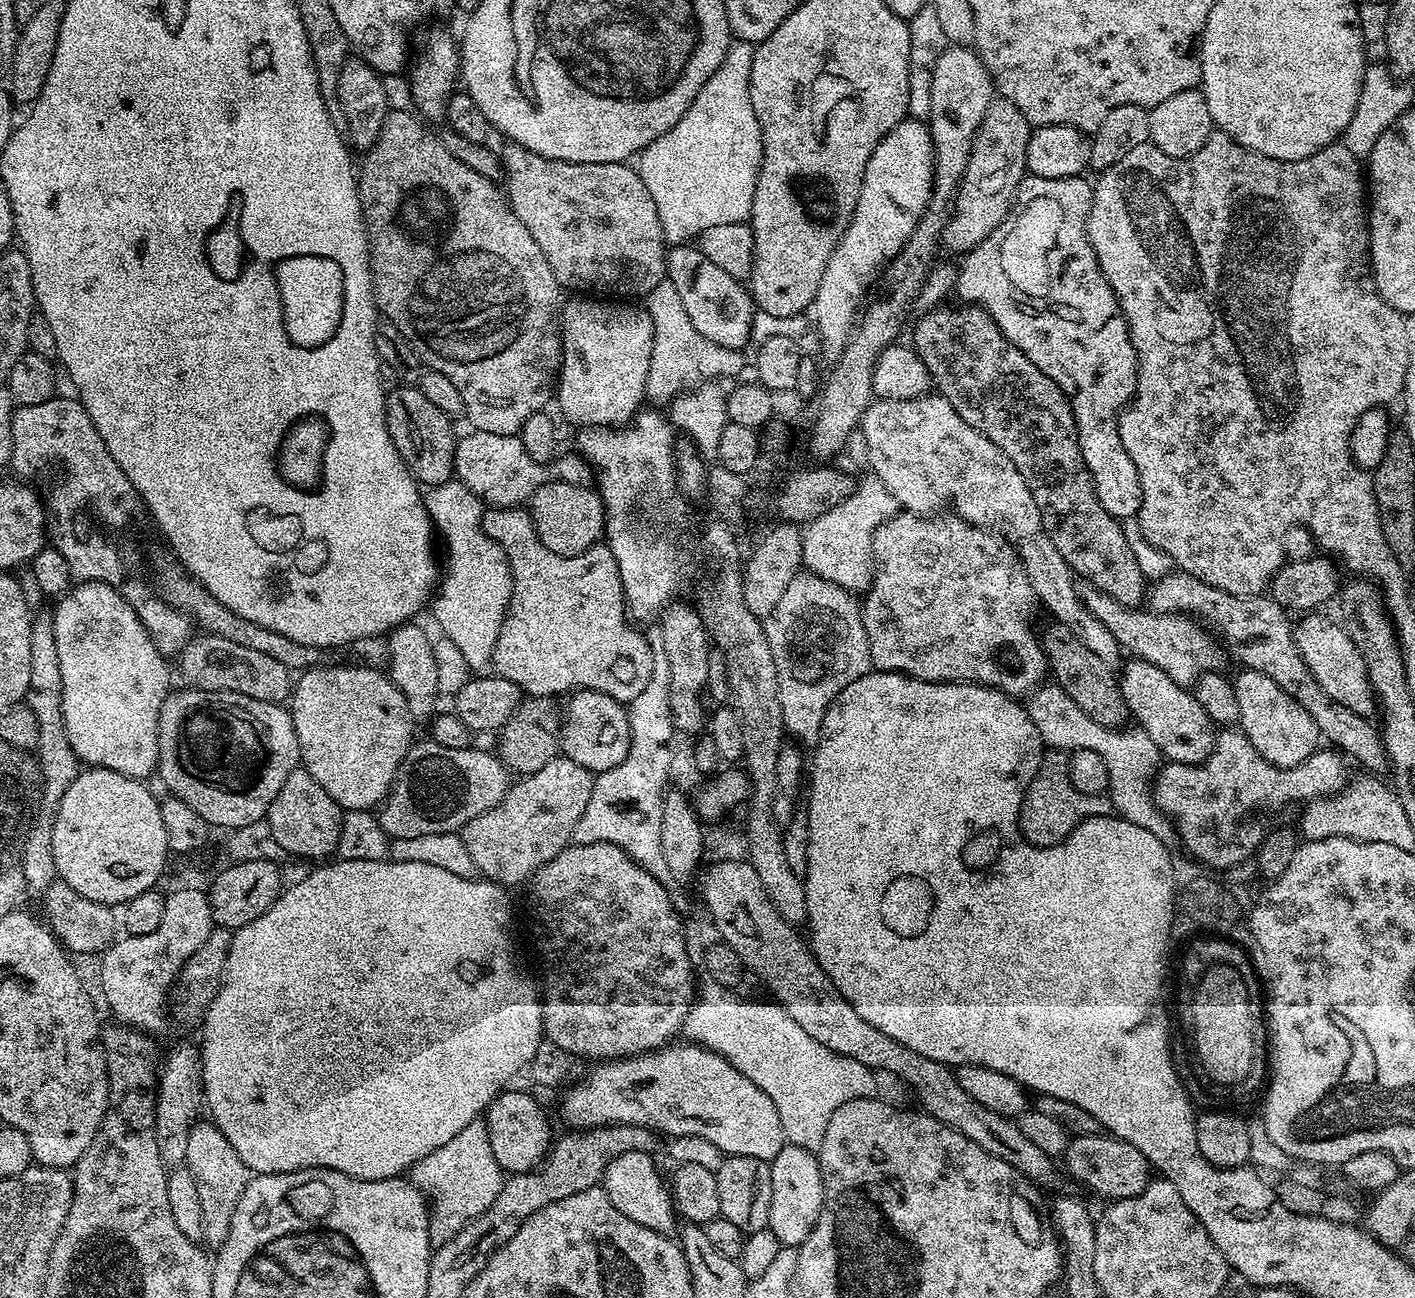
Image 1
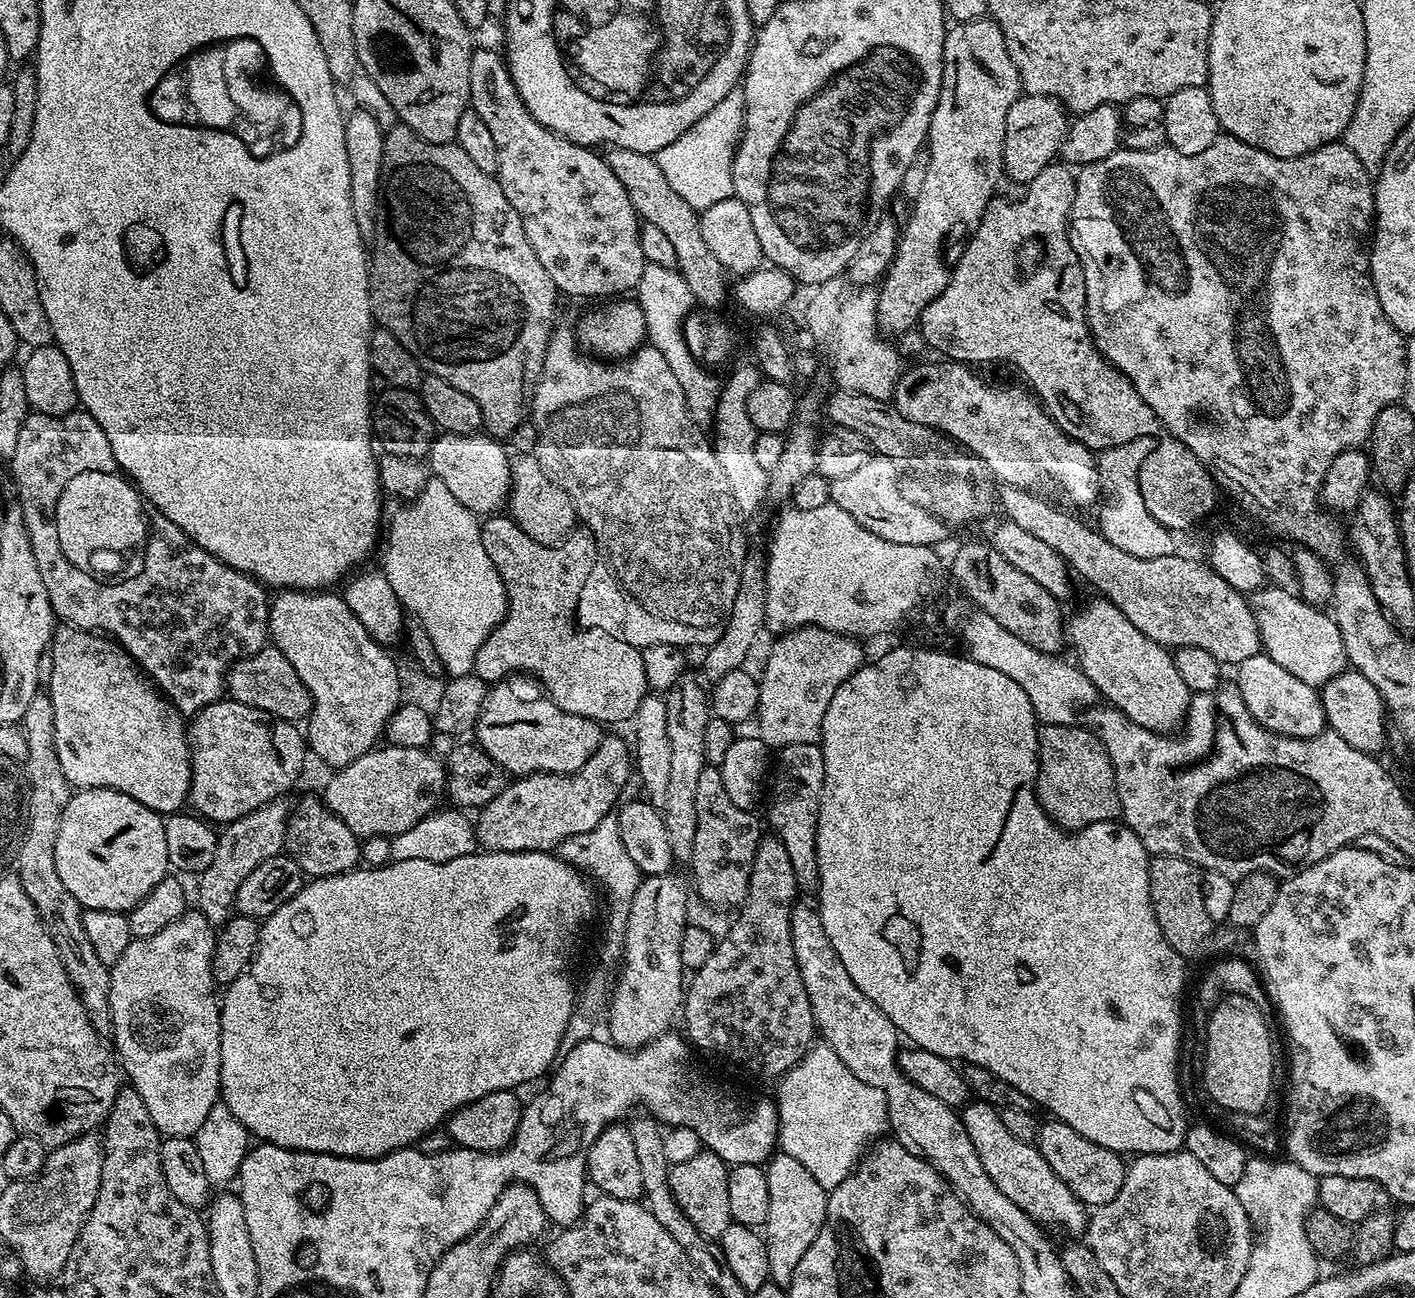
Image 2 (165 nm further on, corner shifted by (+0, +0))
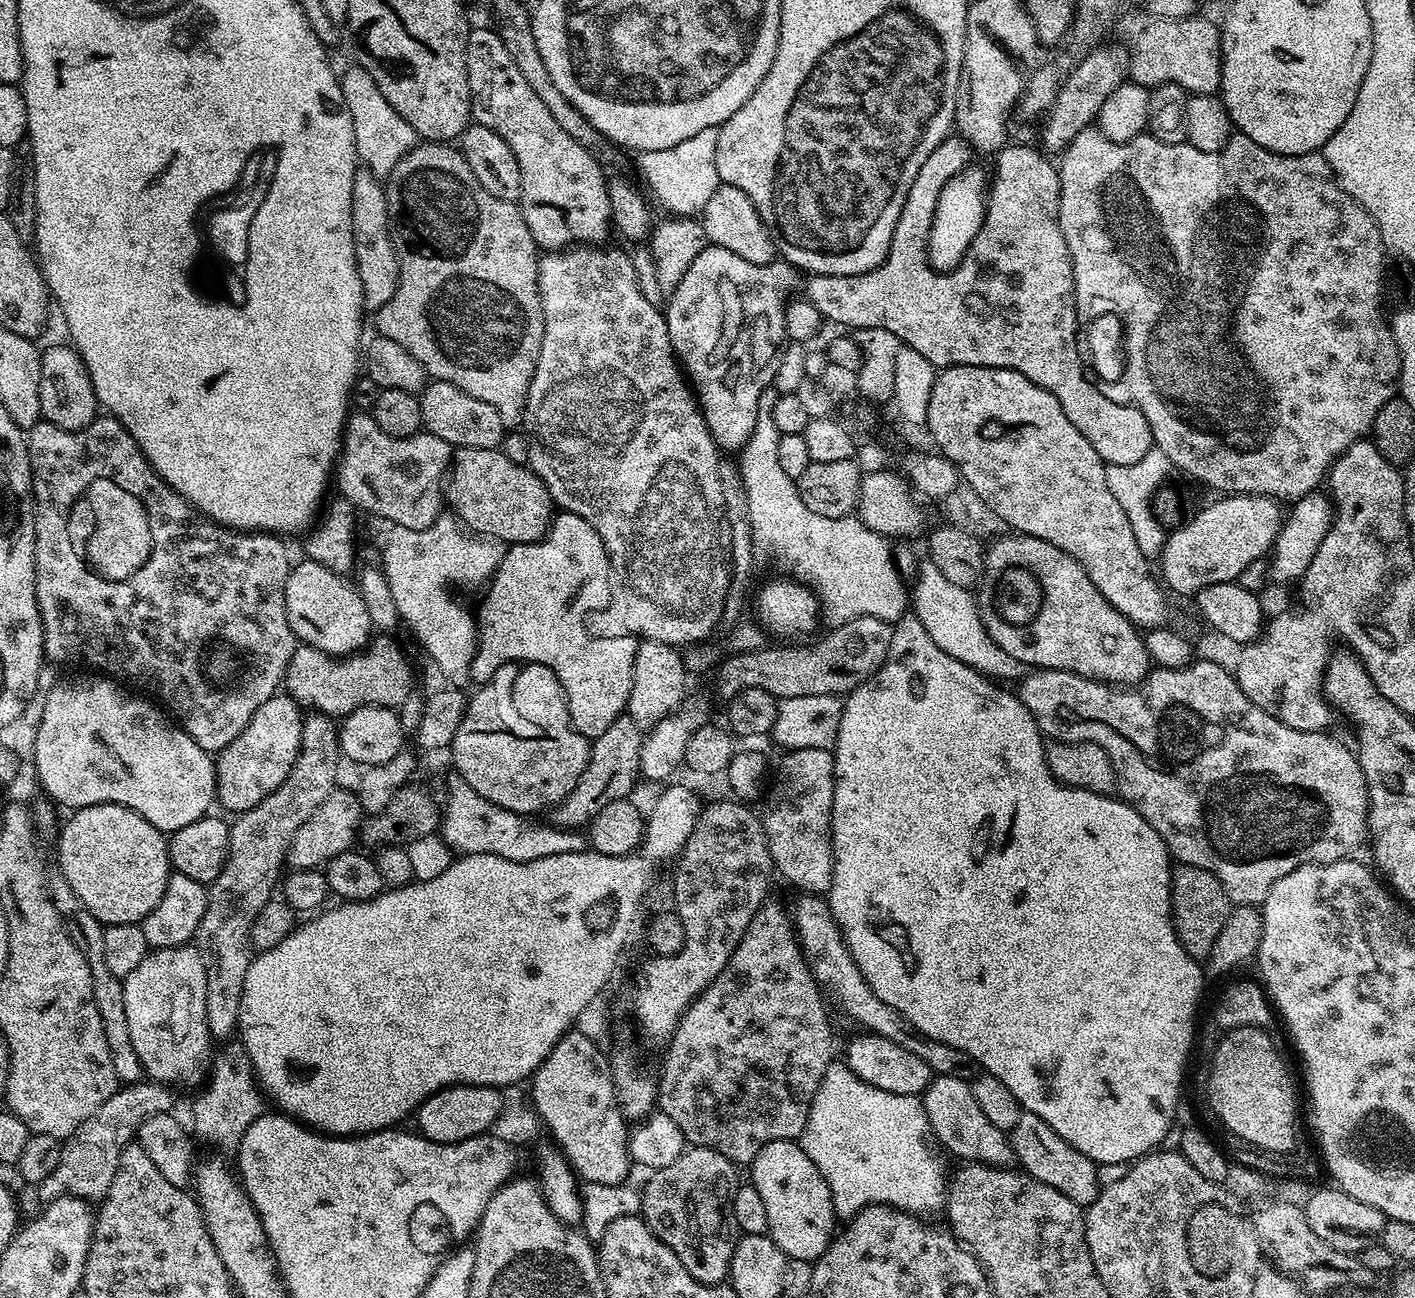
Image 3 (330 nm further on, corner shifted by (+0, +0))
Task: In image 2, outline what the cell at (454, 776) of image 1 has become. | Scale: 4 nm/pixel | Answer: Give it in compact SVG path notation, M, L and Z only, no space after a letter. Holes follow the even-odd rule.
M377 746L331 775L322 791L324 805L346 822L357 838L400 835L422 822L424 817L433 815L446 800L445 761L428 748Z

